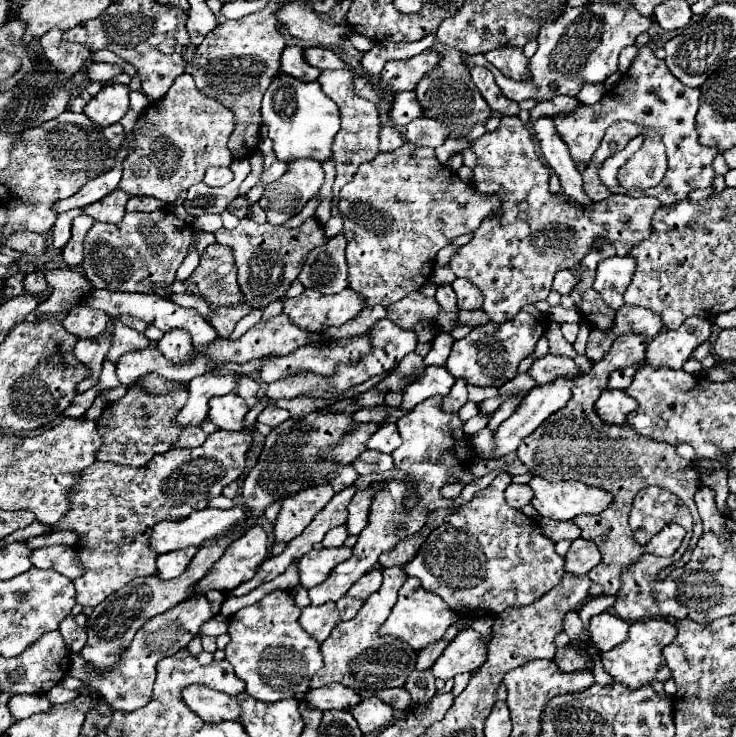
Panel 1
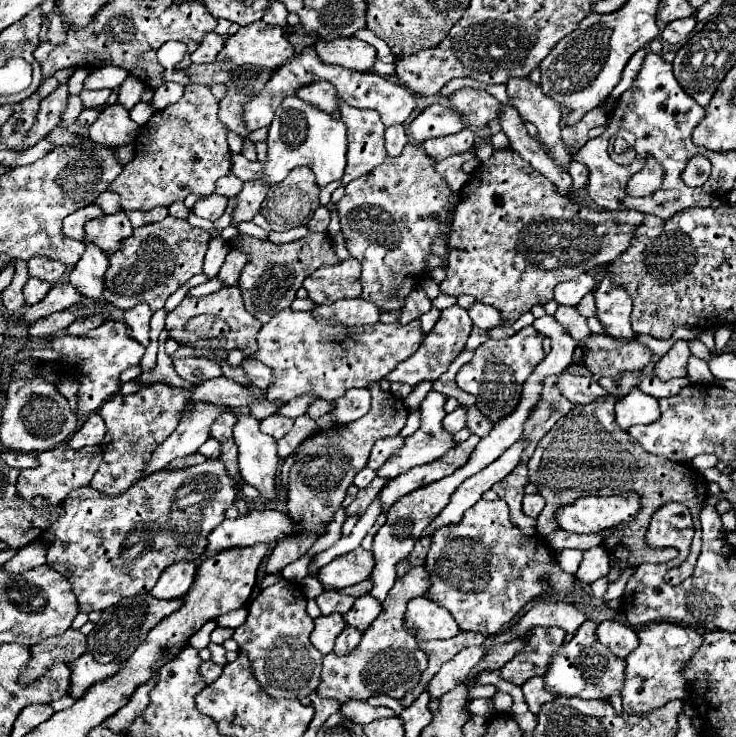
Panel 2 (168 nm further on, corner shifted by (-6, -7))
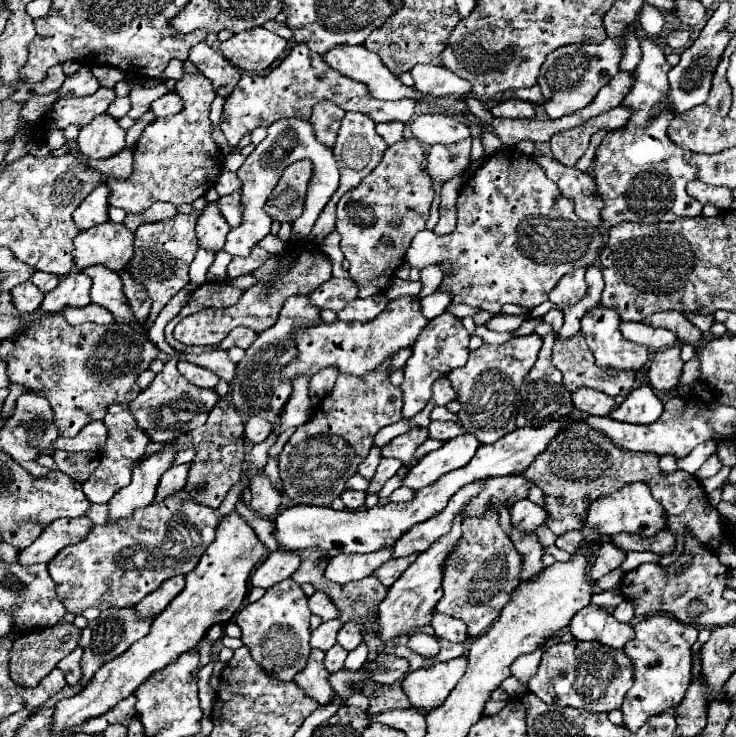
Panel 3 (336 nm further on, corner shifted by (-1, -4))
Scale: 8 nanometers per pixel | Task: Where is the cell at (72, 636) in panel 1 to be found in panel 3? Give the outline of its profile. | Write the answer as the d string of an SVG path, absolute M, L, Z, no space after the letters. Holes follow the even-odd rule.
M59 623L55 627L45 627L43 631L31 631L15 639L9 661L11 677L15 679L15 683L23 683L23 687L35 687L35 683L39 683L45 675L49 675L51 669L79 645L79 633L81 629L77 629L75 625Z

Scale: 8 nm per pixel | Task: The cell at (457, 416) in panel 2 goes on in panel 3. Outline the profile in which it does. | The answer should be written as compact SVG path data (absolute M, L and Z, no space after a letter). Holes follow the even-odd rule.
M431 421L429 425L429 437L437 439L437 441L449 441L457 435L463 435L463 427L459 427L459 423L439 423L439 421Z

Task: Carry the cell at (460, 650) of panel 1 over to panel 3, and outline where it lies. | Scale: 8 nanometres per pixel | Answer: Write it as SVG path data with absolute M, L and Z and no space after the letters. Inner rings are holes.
M457 657L449 663L435 663L429 669L411 671L401 687L413 709L435 709L447 699L465 669L467 657Z

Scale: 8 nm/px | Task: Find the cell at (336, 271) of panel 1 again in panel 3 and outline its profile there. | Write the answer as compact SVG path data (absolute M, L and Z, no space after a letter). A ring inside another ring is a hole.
M329 279L309 295L311 303L315 303L319 309L333 309L333 311L341 311L355 297L357 297L357 285L351 279Z

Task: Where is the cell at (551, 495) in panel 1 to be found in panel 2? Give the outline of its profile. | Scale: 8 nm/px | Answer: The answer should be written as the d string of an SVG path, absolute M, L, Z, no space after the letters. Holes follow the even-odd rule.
M636 492L622 496L582 496L572 504L560 506L554 518L562 530L590 534L632 520L638 508L640 496Z

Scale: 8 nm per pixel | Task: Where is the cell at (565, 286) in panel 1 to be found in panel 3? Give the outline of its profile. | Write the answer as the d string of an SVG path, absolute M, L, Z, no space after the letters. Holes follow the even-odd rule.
M575 269L567 275L563 275L563 279L557 283L555 291L551 291L549 301L559 305L561 309L575 305L587 291L587 283L585 283L585 269Z

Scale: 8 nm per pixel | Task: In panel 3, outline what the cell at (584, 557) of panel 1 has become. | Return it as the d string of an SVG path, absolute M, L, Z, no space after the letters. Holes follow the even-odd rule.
M611 541L601 543L601 547L597 551L597 557L595 557L595 563L591 565L591 579L593 581L601 579L609 571L621 567L623 561L625 561L625 551L623 549L615 547Z

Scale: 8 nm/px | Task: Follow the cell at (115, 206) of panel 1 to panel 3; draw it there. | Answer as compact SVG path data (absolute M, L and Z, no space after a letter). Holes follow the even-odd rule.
M103 223L81 231L73 241L73 259L79 271L91 265L105 265L119 273L133 259L133 233L119 223Z

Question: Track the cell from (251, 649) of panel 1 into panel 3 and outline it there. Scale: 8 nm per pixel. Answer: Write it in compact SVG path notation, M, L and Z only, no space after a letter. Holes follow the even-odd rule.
M287 579L271 587L257 603L241 609L235 621L243 631L241 641L251 651L253 659L279 681L293 681L293 677L305 667L307 655L311 651L309 617L311 613L307 611L307 595L293 579ZM275 629L279 631L273 633Z

